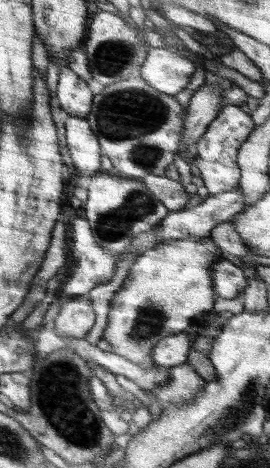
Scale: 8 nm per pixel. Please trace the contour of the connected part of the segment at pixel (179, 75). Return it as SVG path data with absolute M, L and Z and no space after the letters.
M149 47L148 56L139 70L139 77L159 92L168 95L184 95L187 84L195 72L189 59L165 47Z

